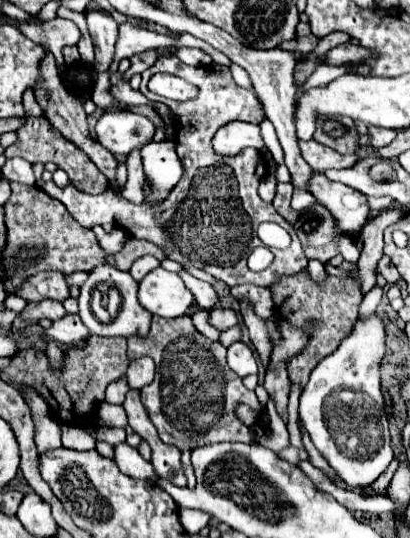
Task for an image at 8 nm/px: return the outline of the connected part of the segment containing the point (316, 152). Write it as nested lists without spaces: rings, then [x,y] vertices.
[[[299,140],[299,148],[307,164],[317,172],[325,172],[329,168],[351,168],[359,160],[359,156],[341,156],[333,148],[325,148],[315,140],[309,142]]]

